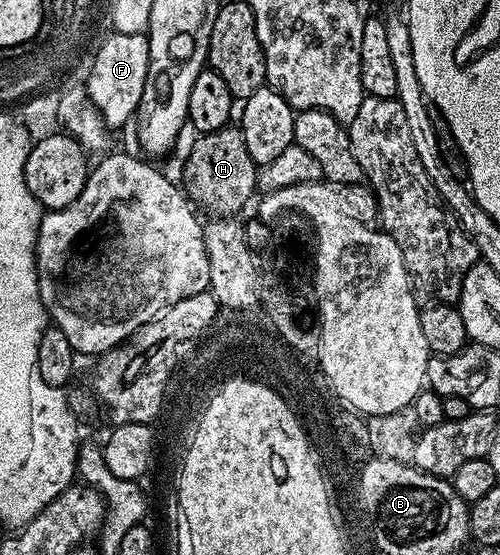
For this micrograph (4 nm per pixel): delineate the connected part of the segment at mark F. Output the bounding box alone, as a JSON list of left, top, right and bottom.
[84,32,150,130]

